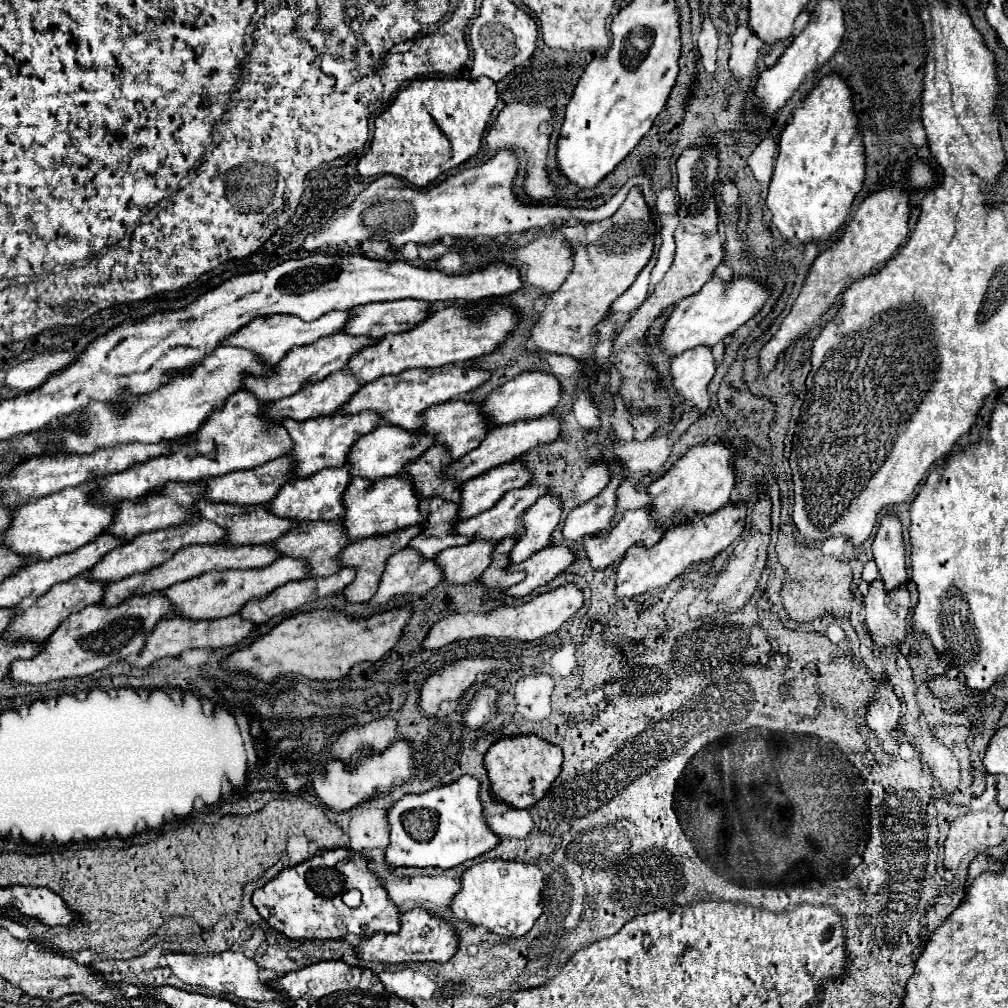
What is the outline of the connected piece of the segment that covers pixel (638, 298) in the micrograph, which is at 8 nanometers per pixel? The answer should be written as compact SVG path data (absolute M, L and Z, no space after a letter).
M652 255L652 259L648 261L648 265L640 271L640 275L636 277L636 281L612 303L610 307L610 313L608 313L608 319L614 317L616 313L632 313L634 309L638 309L644 299L648 297L648 281L650 281L650 271L652 267L656 265L656 255Z

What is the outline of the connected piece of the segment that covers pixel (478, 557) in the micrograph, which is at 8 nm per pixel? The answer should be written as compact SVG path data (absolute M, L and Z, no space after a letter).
M472 541L462 547L448 547L434 557L442 569L442 581L450 585L466 585L480 577L492 555L492 541Z

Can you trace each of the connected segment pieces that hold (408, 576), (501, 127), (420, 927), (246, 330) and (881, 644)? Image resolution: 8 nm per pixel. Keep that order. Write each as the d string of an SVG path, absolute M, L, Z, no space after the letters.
M406 547L388 559L378 589L368 605L386 605L396 595L424 595L438 583L440 569L432 565L432 559L424 559L414 549Z
M514 103L506 105L498 119L492 123L488 131L488 147L494 151L500 149L514 149L520 151L520 155L526 155L526 175L524 175L524 193L532 201L540 201L546 197L554 195L554 189L548 183L548 173L546 173L546 155L548 155L548 143L550 143L550 131L552 131L552 113L544 105L524 105L524 103Z
M412 909L402 915L400 931L392 935L374 935L362 939L360 945L354 947L356 957L360 961L378 961L378 963L410 963L410 961L448 961L458 947L458 939L448 923L442 923L436 917L428 917L428 913L420 913L420 909Z
M326 313L324 317L316 319L316 321L300 321L300 317L292 317L292 315L268 315L268 317L256 317L252 319L248 325L244 325L242 329L238 329L236 333L228 335L222 345L230 345L230 347L240 347L240 349L250 349L262 363L266 365L276 365L282 355L286 351L290 351L292 347L298 345L312 345L314 341L332 335L336 331L340 331L344 327L344 323L348 321L350 313Z
M880 579L872 581L864 597L866 627L874 641L874 647L884 649L888 645L898 647L906 637L906 613L910 607L910 595L906 589L894 593L884 591Z

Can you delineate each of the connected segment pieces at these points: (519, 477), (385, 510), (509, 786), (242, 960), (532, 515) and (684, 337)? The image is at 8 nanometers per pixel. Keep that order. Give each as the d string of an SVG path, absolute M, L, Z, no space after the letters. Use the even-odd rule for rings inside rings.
M510 461L474 477L472 481L462 483L456 521L480 515L482 511L490 509L506 491L520 489L528 481L530 473L518 461Z
M396 475L396 477L384 477L380 481L350 481L348 489L344 493L344 509L346 513L342 515L342 527L348 535L348 539L352 541L360 541L360 539L368 539L368 537L376 537L376 535L388 535L392 531L400 531L412 525L422 525L424 523L424 513L420 513L418 509L418 497L412 493L412 487L408 485L408 481L404 481L404 477Z
M536 735L504 737L496 741L484 757L484 769L490 779L492 797L514 809L528 809L530 805L540 801L552 785L552 781L558 777L560 765L562 749L558 745L550 745L548 741Z
M164 951L162 953L168 967L172 973L182 979L188 985L200 985L208 987L216 993L232 993L240 999L256 999L256 1001L270 1001L270 999L280 999L280 993L276 993L270 985L262 983L258 979L258 965L248 959L244 953L234 953L234 951L224 951L224 953L172 953Z
M544 495L530 509L520 513L518 519L526 531L512 547L510 563L520 563L528 555L550 545L550 535L560 521L560 501Z
M746 277L728 281L728 283L710 281L698 293L682 299L678 305L674 305L672 313L668 315L666 323L662 325L658 343L670 359L674 359L680 353L694 349L698 345L714 347L718 341L722 341L726 335L734 333L740 325L744 325L750 317L754 317L760 311L760 307L766 303L768 295L770 293L766 291L766 287L762 287L760 283L746 279Z

